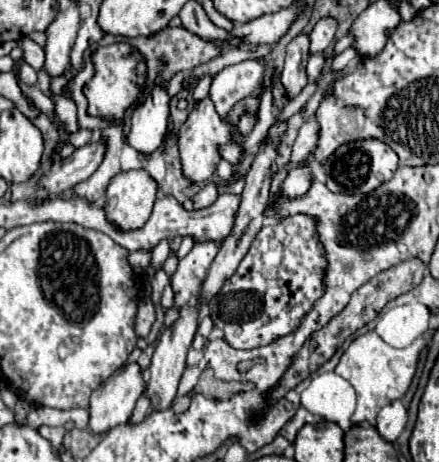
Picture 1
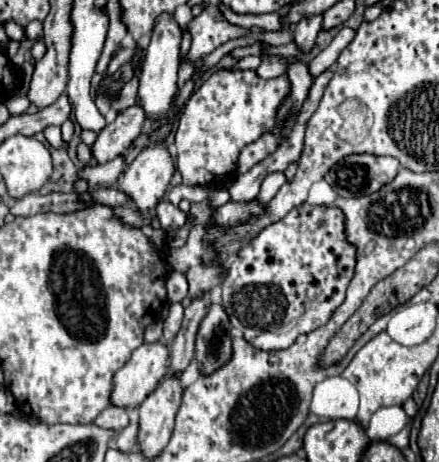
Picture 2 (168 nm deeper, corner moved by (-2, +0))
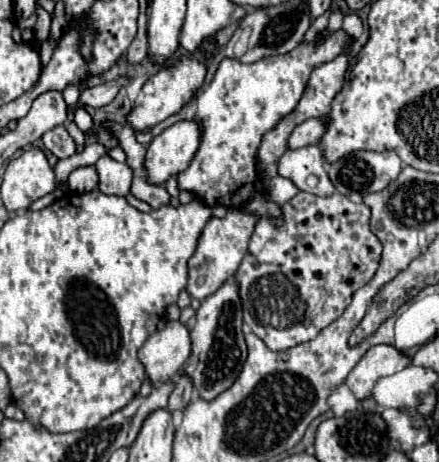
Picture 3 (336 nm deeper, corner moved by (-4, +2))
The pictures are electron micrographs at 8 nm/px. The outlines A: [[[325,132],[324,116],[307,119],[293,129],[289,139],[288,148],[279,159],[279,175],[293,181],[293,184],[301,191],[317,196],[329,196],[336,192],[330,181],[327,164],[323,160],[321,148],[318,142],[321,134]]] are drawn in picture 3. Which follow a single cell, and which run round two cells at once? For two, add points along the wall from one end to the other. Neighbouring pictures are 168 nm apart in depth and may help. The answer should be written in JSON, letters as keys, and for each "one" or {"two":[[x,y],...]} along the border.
{"A":{"two":[[317,144],[302,146],[288,148]]}}

